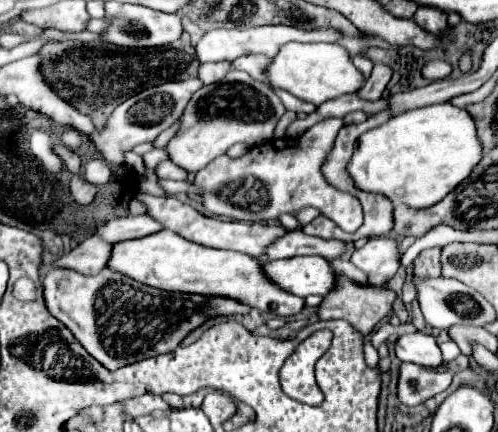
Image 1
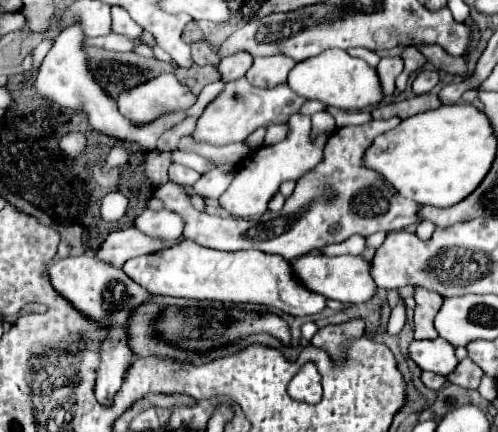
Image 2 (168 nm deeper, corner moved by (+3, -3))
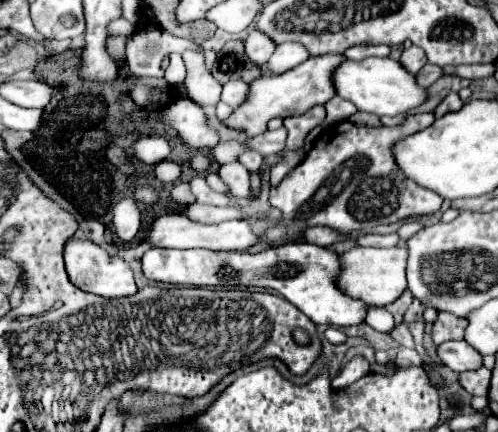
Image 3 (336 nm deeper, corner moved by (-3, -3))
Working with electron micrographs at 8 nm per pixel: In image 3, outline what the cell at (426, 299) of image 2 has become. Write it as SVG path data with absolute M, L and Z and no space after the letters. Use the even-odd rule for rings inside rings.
M438 311L438 317L432 325L432 341L436 345L450 341L450 339L462 339L464 337L464 327L466 327L466 319L460 319L448 311Z

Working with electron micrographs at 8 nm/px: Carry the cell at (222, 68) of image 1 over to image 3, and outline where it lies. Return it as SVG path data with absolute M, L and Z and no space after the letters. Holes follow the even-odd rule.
M250 31L250 35L248 35L248 39L244 41L244 51L246 51L246 57L254 63L254 65L258 65L258 67L262 67L268 59L270 59L270 55L274 53L274 49L276 49L276 45L264 35L264 33L260 33L260 31Z

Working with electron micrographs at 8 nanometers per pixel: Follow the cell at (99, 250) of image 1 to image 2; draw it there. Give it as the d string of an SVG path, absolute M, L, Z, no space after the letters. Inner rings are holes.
M128 227L122 231L110 233L106 237L106 241L102 243L102 249L96 255L114 267L122 267L132 257L156 253L156 251L168 249L180 241L184 241L184 235L180 235L178 239L166 241L160 237L150 237L150 235L142 233L138 227Z

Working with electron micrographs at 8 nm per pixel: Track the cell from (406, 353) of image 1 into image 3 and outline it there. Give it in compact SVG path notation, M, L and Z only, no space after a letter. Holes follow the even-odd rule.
M446 341L436 349L442 365L452 371L472 371L482 367L482 357L476 349L472 349L466 341Z

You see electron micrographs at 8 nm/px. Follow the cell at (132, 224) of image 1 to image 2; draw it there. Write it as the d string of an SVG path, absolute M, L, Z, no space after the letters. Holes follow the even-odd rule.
M146 209L136 221L134 225L144 231L146 235L152 237L162 237L162 239L176 239L182 235L184 223L182 223L182 215L168 211L168 209L160 209L160 211L152 211Z

